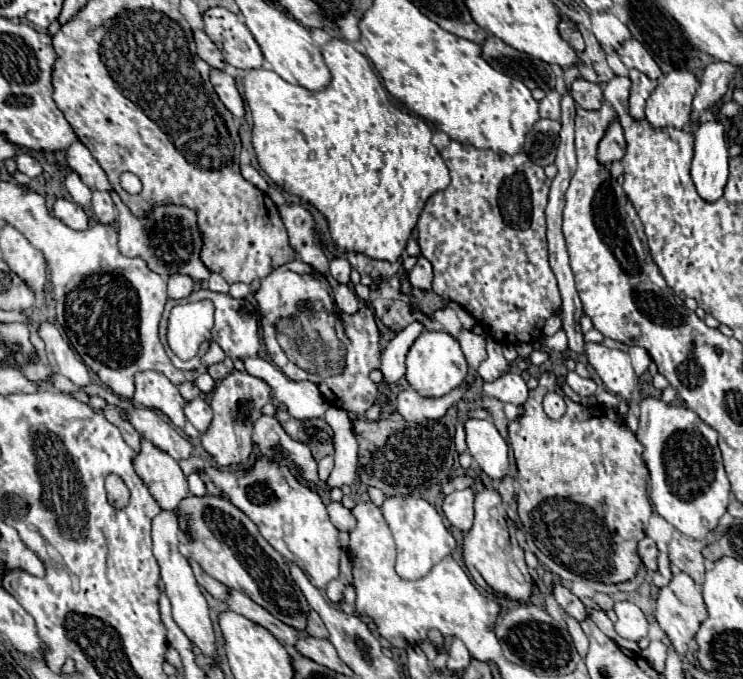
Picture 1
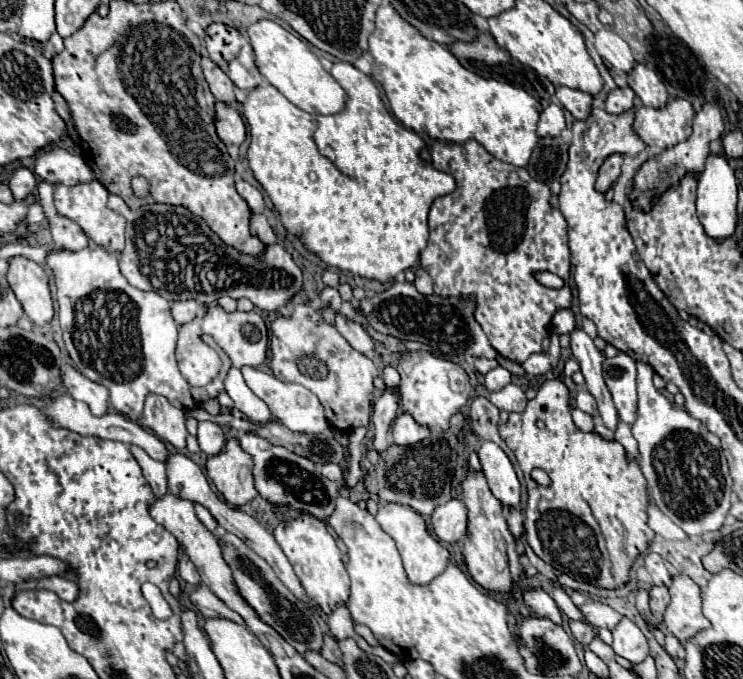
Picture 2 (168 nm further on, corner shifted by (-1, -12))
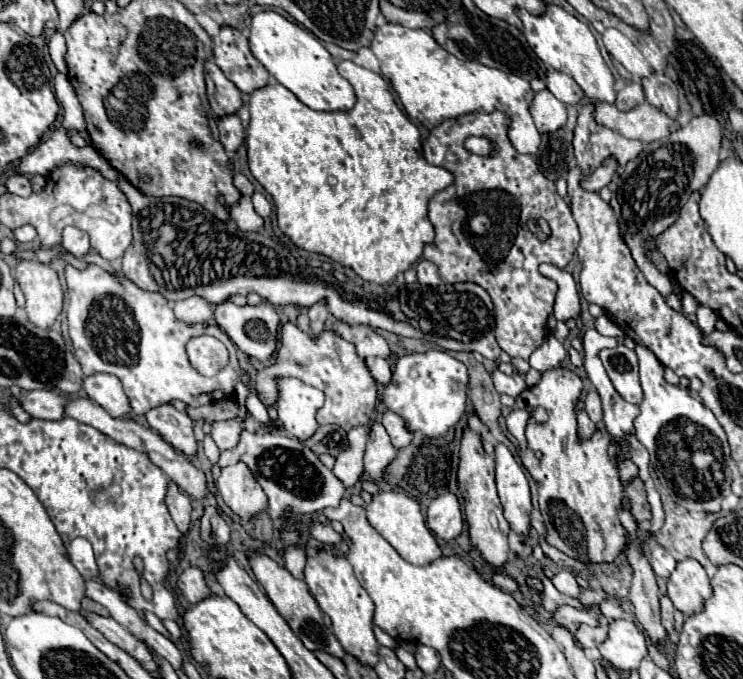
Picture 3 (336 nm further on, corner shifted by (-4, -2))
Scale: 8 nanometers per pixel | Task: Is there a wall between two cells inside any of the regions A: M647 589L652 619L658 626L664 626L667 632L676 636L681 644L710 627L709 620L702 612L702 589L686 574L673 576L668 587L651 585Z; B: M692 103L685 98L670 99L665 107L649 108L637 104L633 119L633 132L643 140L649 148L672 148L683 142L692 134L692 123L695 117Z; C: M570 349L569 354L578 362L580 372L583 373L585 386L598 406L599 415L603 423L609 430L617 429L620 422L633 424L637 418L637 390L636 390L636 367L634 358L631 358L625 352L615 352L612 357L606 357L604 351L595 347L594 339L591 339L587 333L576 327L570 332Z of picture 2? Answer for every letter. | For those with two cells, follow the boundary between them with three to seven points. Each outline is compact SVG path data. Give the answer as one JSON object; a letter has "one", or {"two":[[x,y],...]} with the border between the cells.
{"A":{"two":[[668,587],[669,601],[663,613],[664,625]]},"B":"one","C":{"two":[[606,357],[601,365],[602,375],[620,421]]}}

